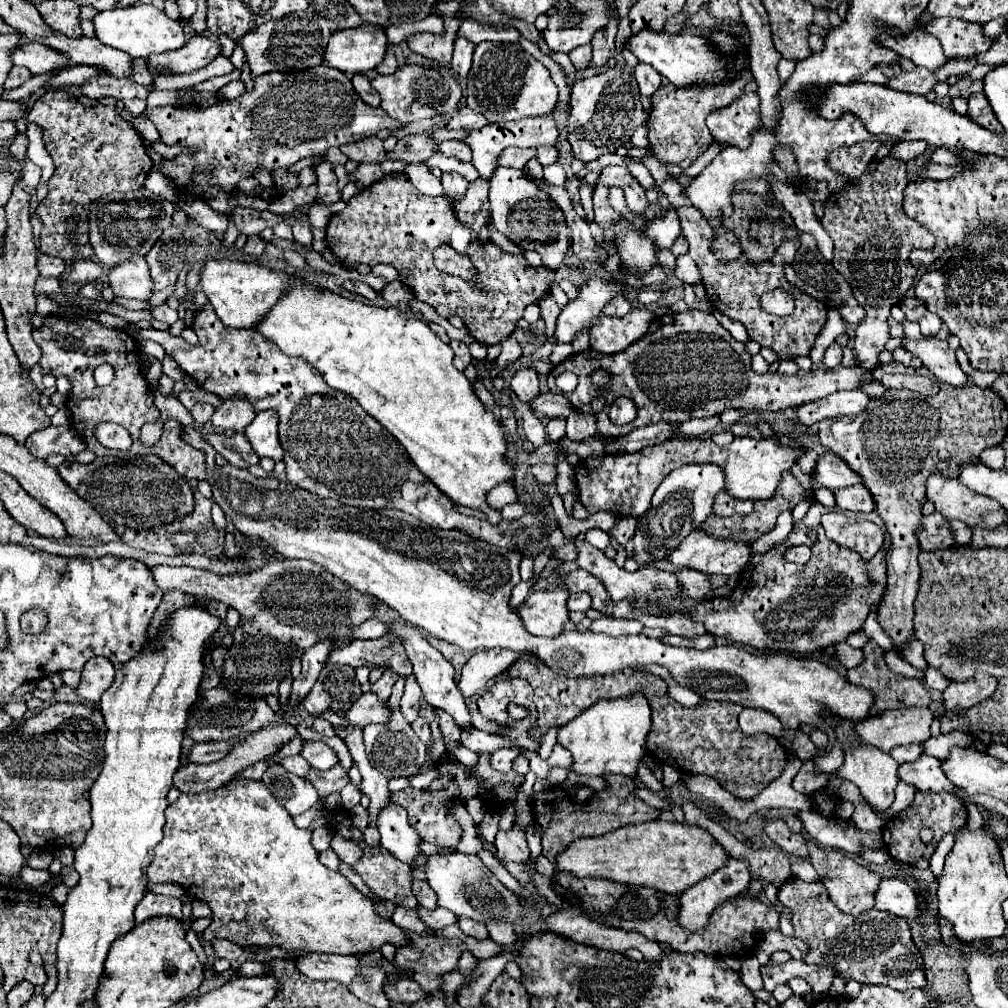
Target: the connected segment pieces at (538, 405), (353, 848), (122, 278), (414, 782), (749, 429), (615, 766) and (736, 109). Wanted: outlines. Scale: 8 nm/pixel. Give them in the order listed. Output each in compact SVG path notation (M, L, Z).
M542 393L534 401L534 411L548 417L568 417L574 413L572 403L562 393Z
M334 835L330 847L336 851L336 855L344 861L344 863L350 863L350 865L356 865L362 857L362 847L358 847L354 841L342 837L342 835Z
M140 255L132 257L132 261L126 261L124 265L112 267L108 279L116 297L138 299L138 301L150 299L152 279L146 261Z
M432 767L431 769L426 769L421 773L417 773L416 775L411 775L408 777L408 779L412 787L422 790L428 787L430 783L437 778L437 776L437 769L435 767Z
M738 421L738 423L734 423L732 427L730 427L730 431L736 435L736 437L760 437L760 431L756 429L756 427L752 427L752 425L748 425L748 423L742 423L742 421Z
M644 695L596 701L580 717L572 719L564 729L558 731L558 745L572 753L570 771L578 775L606 777L618 773L634 777L642 757L646 755L646 735L650 731L650 705Z
M744 93L728 107L716 109L706 117L706 125L716 141L724 145L736 145L746 149L750 145L750 133L760 127L758 95Z

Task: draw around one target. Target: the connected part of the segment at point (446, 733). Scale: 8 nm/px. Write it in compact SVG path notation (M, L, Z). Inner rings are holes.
M434 707L434 713L436 713L436 717L440 719L440 731L442 731L442 739L446 741L446 743L452 743L452 741L456 741L456 747L460 745L460 727L452 721L452 717L448 715L448 713L444 713L442 709L436 709Z

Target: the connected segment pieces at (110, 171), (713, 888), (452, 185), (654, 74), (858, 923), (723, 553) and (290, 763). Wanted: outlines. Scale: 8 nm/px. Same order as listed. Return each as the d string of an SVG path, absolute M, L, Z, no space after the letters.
M48 91L34 101L26 119L44 129L44 145L56 165L56 171L48 181L48 197L36 209L44 221L40 251L68 261L68 257L72 257L72 245L64 225L66 217L76 213L82 217L84 225L88 223L90 205L100 197L114 191L130 193L140 189L152 169L152 159L142 145L140 133L130 125L130 121L120 117L114 105L90 107L82 105L68 91Z
M730 857L730 859L728 859L728 865L716 869L712 875L704 877L702 881L698 881L698 883L692 885L692 887L688 887L688 889L680 895L680 913L678 913L680 925L682 925L684 929L692 931L692 933L704 929L704 927L708 925L708 919L710 919L712 911L714 911L718 905L722 905L724 901L728 901L730 897L742 893L742 889L748 885L748 881L750 881L750 867L748 867L744 861Z
M444 173L442 175L442 187L450 197L460 197L462 199L462 195L468 189L468 181L458 173Z
M638 63L636 69L634 69L634 77L640 85L640 93L644 97L650 97L658 91L658 87L662 85L662 77L660 73L652 67L652 65L646 65L646 63Z
M790 877L778 889L778 899L784 907L792 909L796 937L810 945L810 953L804 957L806 963L834 967L838 975L856 979L858 983L888 985L898 991L926 987L924 959L904 919L878 909L870 909L860 917L848 917L836 909L822 883L806 883L798 877Z
M692 531L674 551L666 555L666 561L674 569L690 567L704 573L736 575L748 565L750 545L714 539L704 531Z
M294 755L294 757L288 757L282 761L282 767L298 777L306 777L306 773L310 771L310 765L308 761L302 757L302 755Z

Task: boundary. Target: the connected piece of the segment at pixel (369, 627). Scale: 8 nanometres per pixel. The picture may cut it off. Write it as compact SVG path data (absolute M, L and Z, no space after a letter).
M374 617L364 621L360 627L354 627L352 633L354 633L354 639L378 639L386 633L386 629L388 629L388 623Z

